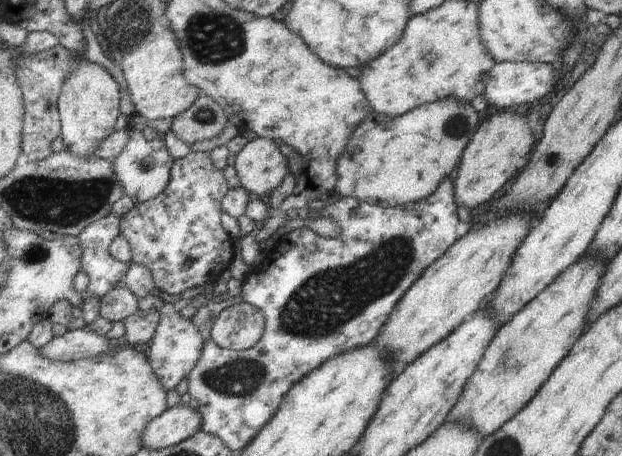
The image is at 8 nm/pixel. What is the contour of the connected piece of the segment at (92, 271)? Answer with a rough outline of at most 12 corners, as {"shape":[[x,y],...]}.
{"shape":[[110,213],[78,235],[86,291],[105,297],[132,263],[110,254],[122,217]]}

